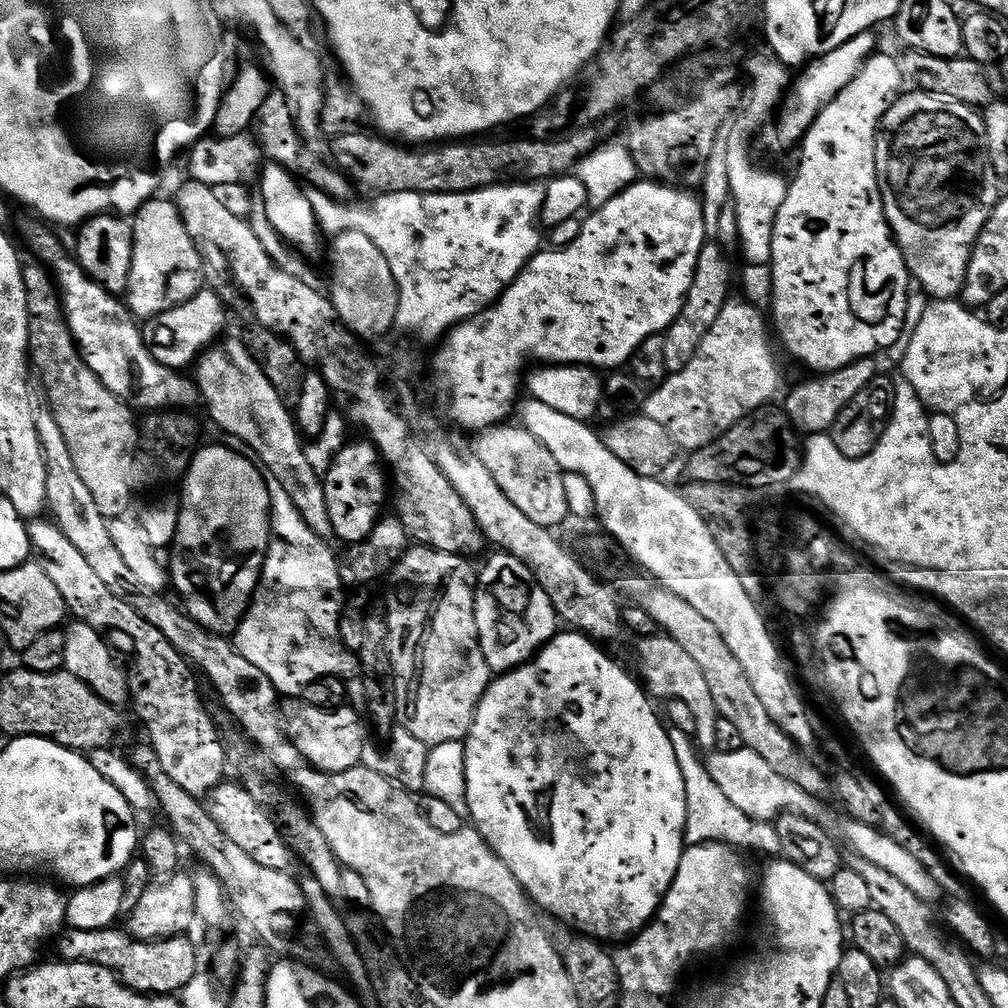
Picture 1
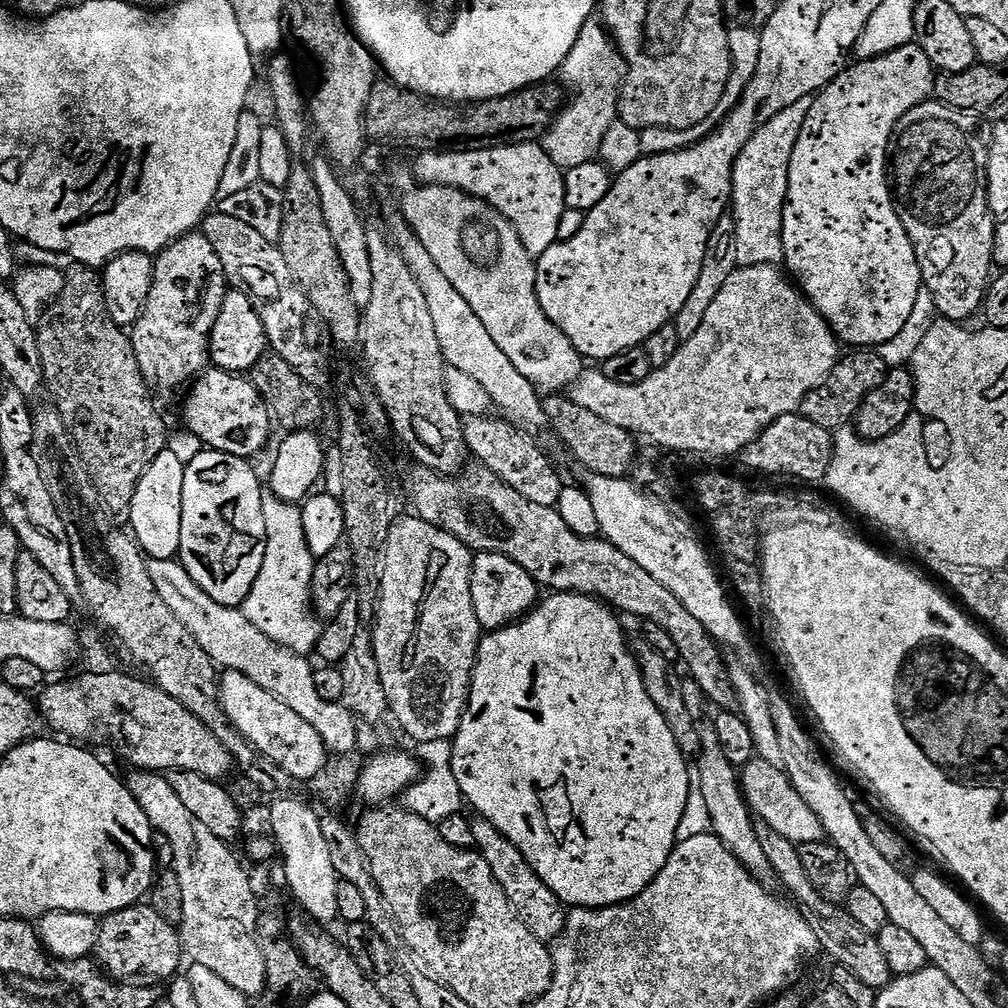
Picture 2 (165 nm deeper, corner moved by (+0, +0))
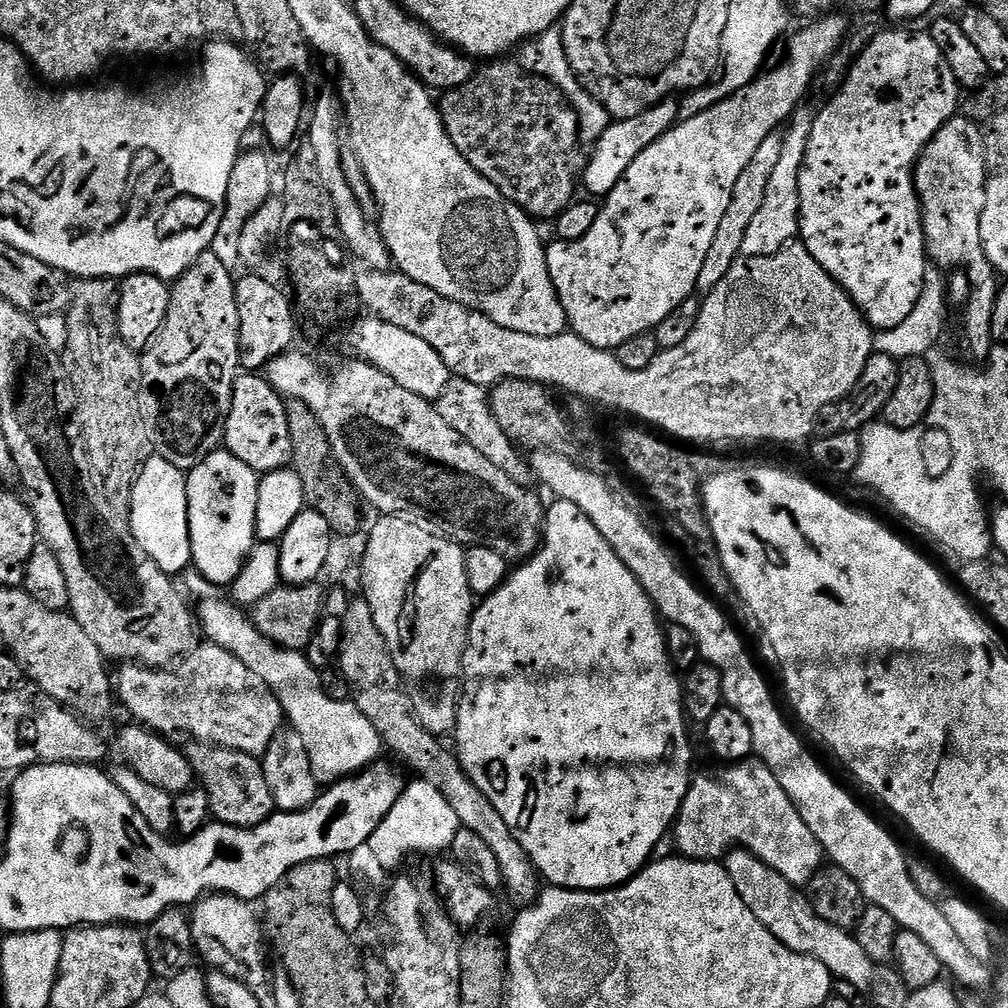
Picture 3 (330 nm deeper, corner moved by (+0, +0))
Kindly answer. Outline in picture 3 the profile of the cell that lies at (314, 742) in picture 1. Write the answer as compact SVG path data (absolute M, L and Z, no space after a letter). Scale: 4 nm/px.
M197 643L171 670L146 668L135 662L125 663L121 668L124 669L114 676L114 692L119 703L120 700L124 703L124 708L132 715L129 717L133 721L151 728L153 733L165 738L172 738L175 732L189 732L193 741L233 748L260 758L270 742L274 742L274 738L285 727L284 711L270 686L266 686L266 682L262 682L262 678L258 678L254 670L246 670L246 665L238 662L232 652L227 652L217 644Z

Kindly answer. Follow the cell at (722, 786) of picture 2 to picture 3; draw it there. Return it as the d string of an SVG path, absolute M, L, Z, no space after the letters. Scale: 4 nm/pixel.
M742 847L732 849L722 863L730 874L730 882L734 882L734 890L738 890L742 902L750 906L750 914L754 914L754 918L758 918L758 922L762 922L762 926L778 938L778 942L798 954L822 962L822 966L826 966L826 970L830 970L839 983L849 984L858 990L872 987L877 965L866 958L866 950L858 946L855 935L849 929L830 926L830 922L818 918L814 906L797 885L786 882L782 874Z

